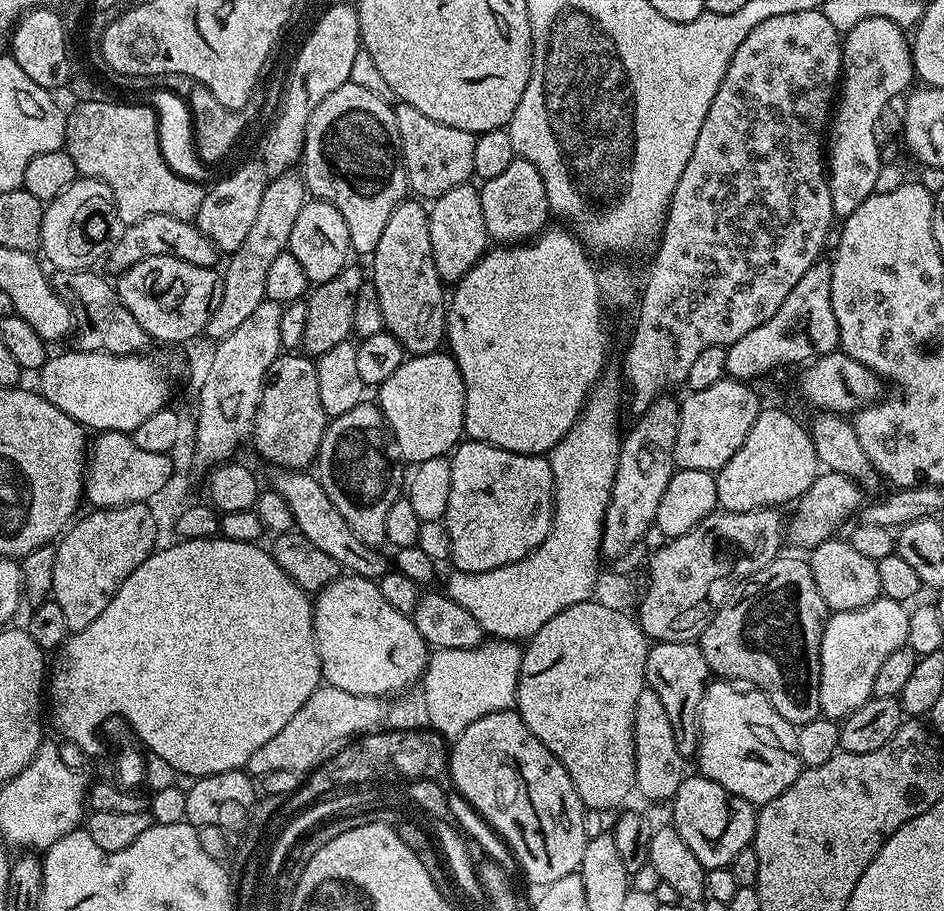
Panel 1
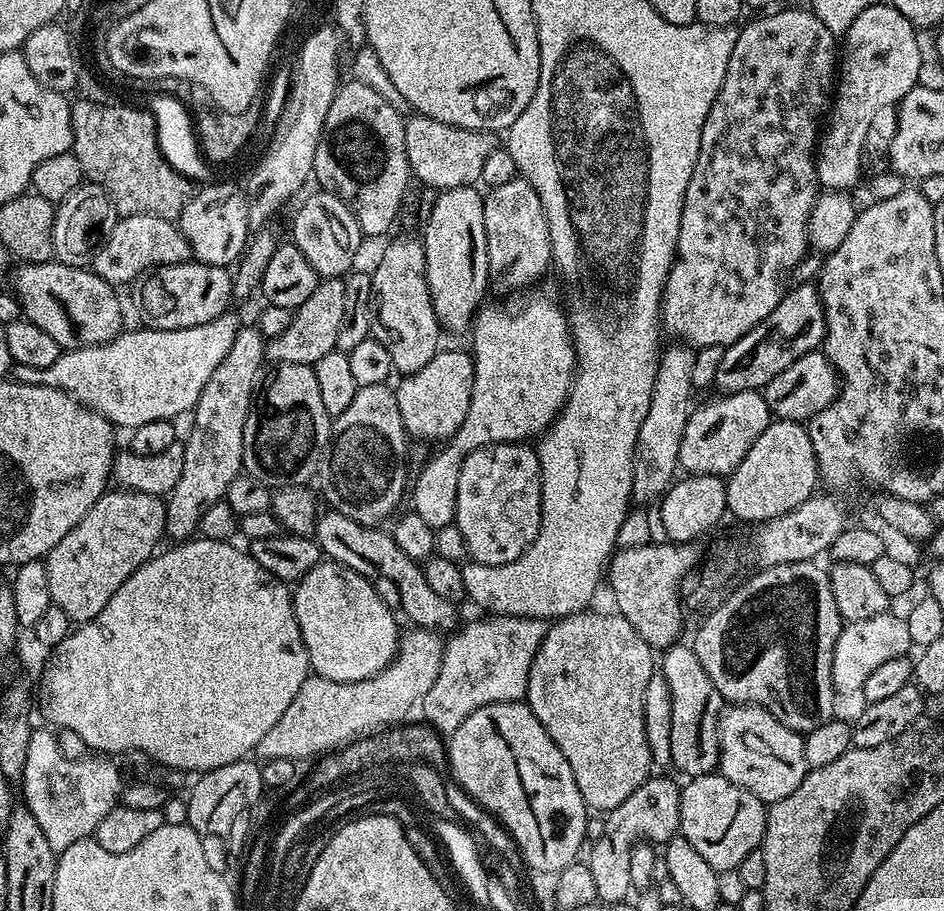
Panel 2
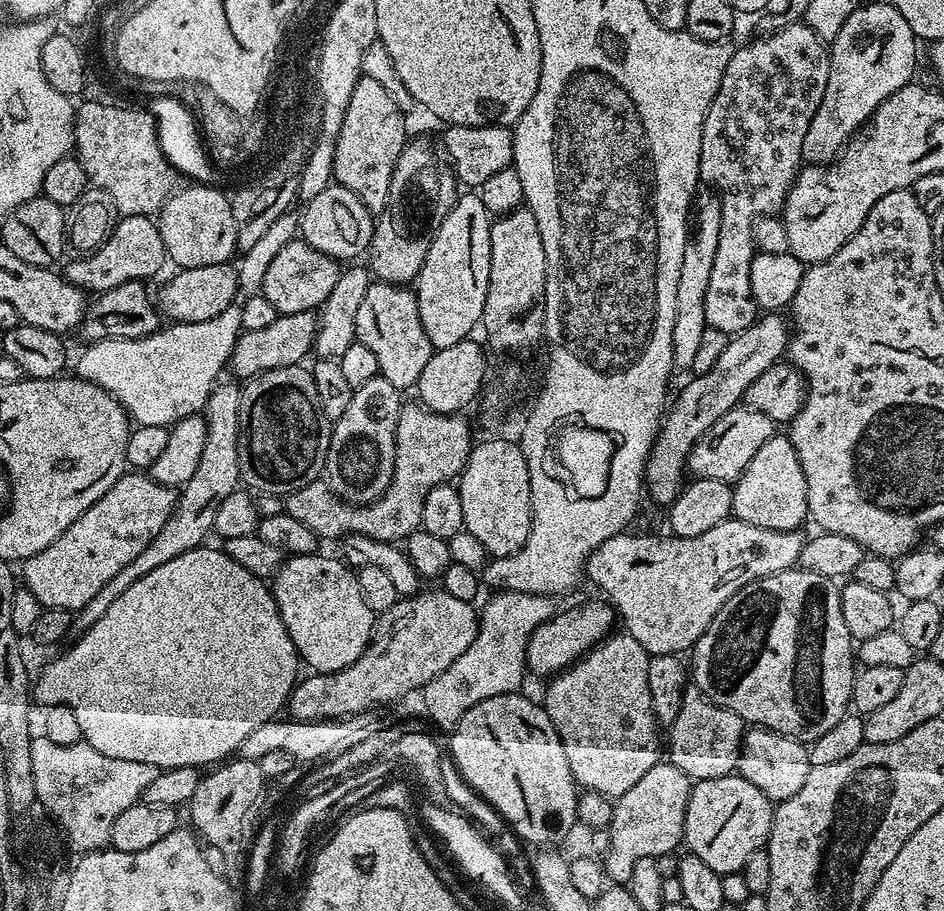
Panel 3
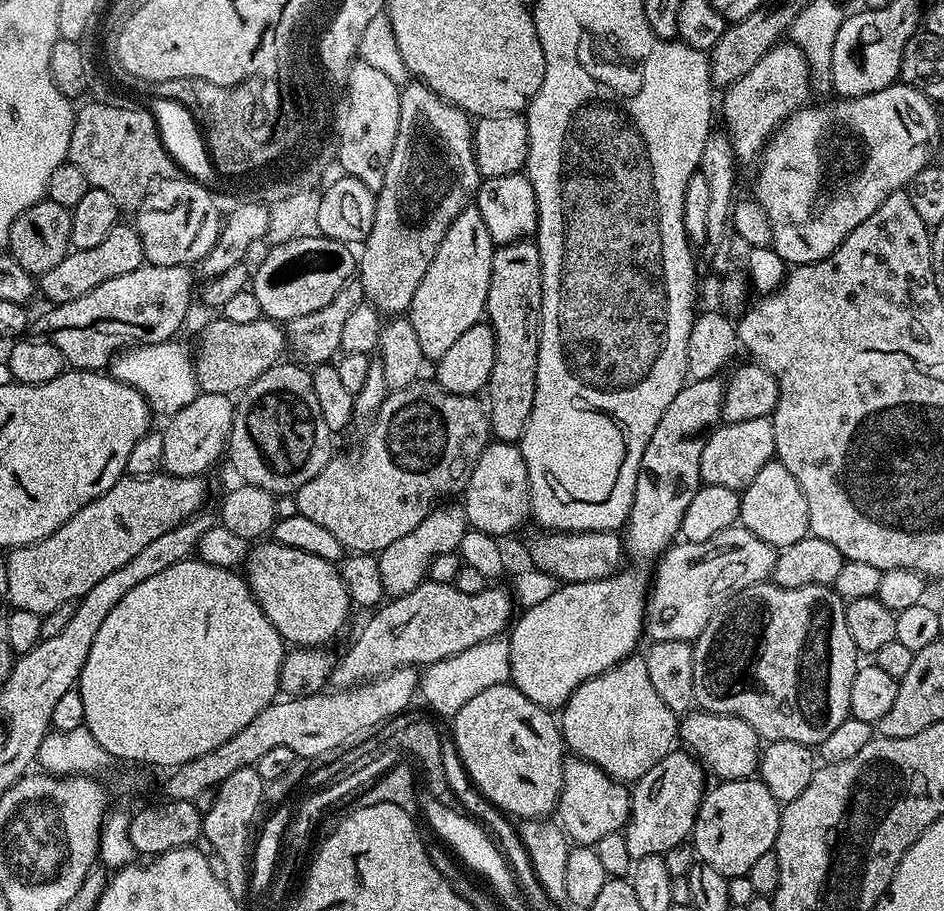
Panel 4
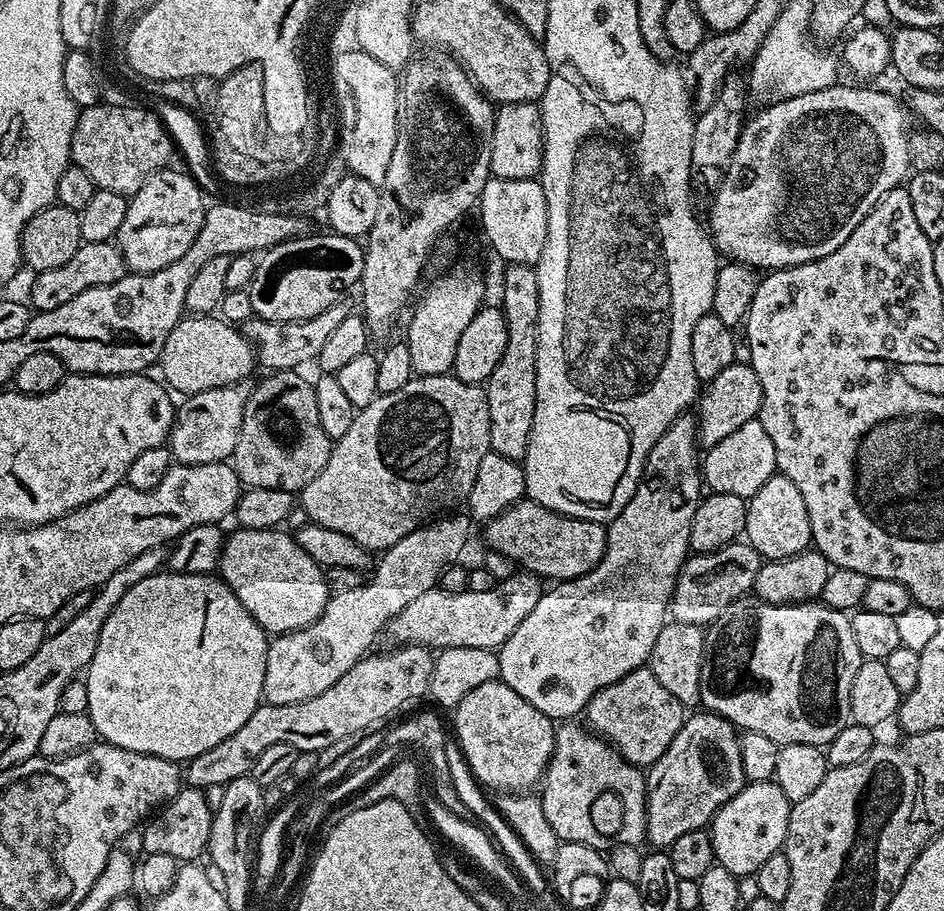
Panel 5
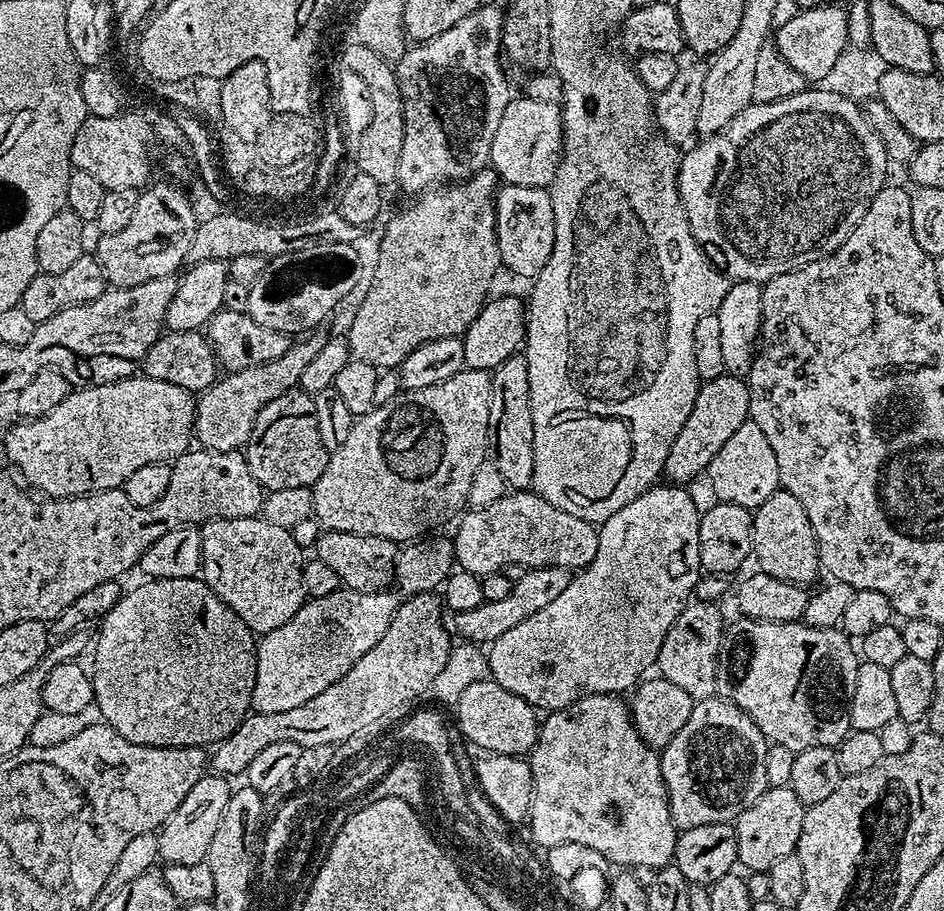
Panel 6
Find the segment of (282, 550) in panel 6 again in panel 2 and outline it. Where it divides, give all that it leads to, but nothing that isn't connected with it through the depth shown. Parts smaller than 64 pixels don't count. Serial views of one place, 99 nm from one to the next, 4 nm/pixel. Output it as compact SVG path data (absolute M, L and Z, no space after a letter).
M324 558L320 563L306 573L303 578L295 581L294 591L292 592L292 605L294 606L294 618L298 618L298 630L302 630L302 642L306 646L306 654L308 655L308 663L311 671L315 675L322 678L330 678L334 682L362 682L366 678L376 676L378 673L396 657L396 650L400 646L400 637L402 635L401 629L396 629L396 620L393 609L388 608L382 602L382 598L378 598L376 593L376 585L371 579L362 574L358 574L354 570L350 570L346 566L342 566L338 562Z

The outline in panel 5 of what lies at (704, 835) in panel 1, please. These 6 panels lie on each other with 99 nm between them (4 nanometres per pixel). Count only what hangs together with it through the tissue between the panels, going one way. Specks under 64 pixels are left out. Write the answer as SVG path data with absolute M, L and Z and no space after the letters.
M775 779L745 783L742 791L734 794L734 798L712 816L710 835L715 863L730 870L737 878L755 876L758 866L762 866L770 854L783 849L792 805L793 801L782 794Z

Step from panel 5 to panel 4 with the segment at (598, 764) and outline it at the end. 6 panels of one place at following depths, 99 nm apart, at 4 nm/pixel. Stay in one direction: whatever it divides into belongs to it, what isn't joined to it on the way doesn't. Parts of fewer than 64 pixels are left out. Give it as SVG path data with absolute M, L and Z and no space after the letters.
M569 755L564 761L562 790L555 815L571 841L580 846L596 846L600 839L621 831L627 825L632 815L632 797L621 781L610 778L589 760Z

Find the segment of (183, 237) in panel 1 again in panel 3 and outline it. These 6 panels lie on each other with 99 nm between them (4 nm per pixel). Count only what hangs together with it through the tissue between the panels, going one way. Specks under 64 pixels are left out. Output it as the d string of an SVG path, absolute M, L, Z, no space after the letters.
M126 216L117 219L116 228L101 248L72 259L76 260L69 259L63 265L62 275L71 284L81 288L85 294L109 292L114 290L114 286L122 286L135 280L147 281L147 276L154 275L163 264L166 264L160 225L151 216Z

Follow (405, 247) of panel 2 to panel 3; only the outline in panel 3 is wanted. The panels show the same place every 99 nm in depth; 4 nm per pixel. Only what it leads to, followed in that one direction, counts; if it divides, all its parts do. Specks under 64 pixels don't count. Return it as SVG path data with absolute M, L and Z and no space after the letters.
M383 282L369 283L366 295L358 306L356 335L378 358L380 375L395 386L411 385L420 379L426 362L430 362L434 351L426 330L422 330L422 318L418 318L418 302L411 287Z

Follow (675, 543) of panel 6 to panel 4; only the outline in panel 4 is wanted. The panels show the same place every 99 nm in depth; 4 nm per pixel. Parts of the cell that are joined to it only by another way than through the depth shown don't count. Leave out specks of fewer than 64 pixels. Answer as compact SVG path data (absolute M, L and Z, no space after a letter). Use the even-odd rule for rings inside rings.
M719 375L685 383L684 388L678 390L678 394L674 394L674 402L666 406L666 414L662 414L658 426L654 426L654 434L650 434L650 442L646 442L646 450L642 454L642 462L634 486L634 502L629 507L626 531L622 536L622 543L629 557L633 556L636 560L655 561L670 547L674 537L679 533L682 514L686 514L686 506L690 506L694 494L702 486L700 463L704 449L704 435L713 426L721 423L720 411L724 385L725 381ZM626 568L601 580L577 584L561 583L556 592L550 594L550 598L519 613L518 619L510 628L512 636L507 637L510 646L511 683L522 690L522 694L526 694L530 702L549 710L559 710L571 698L574 690L582 686L582 682L602 674L637 651L636 643L640 636L642 640L645 635L644 614L650 591L650 576L640 568Z

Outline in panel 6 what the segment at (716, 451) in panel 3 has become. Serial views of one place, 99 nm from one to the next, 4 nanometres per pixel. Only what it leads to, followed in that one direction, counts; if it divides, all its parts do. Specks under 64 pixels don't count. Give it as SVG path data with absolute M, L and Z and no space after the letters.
M750 418L714 454L706 473L714 486L714 494L718 494L721 504L733 504L749 510L755 510L770 498L770 494L781 491L778 478L778 458L774 458L774 449L762 429Z

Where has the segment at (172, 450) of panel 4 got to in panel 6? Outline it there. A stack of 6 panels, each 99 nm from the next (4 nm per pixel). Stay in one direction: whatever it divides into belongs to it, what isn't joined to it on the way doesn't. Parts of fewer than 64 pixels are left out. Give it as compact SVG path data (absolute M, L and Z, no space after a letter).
M313 330L293 343L282 354L282 358L274 358L270 362L262 362L262 366L250 366L246 370L229 372L221 375L196 400L196 427L194 440L199 447L210 450L226 450L234 452L247 445L250 434L254 430L254 422L266 406L266 402L274 402L282 394L293 391L302 378L302 370L317 357L326 339L323 331Z

